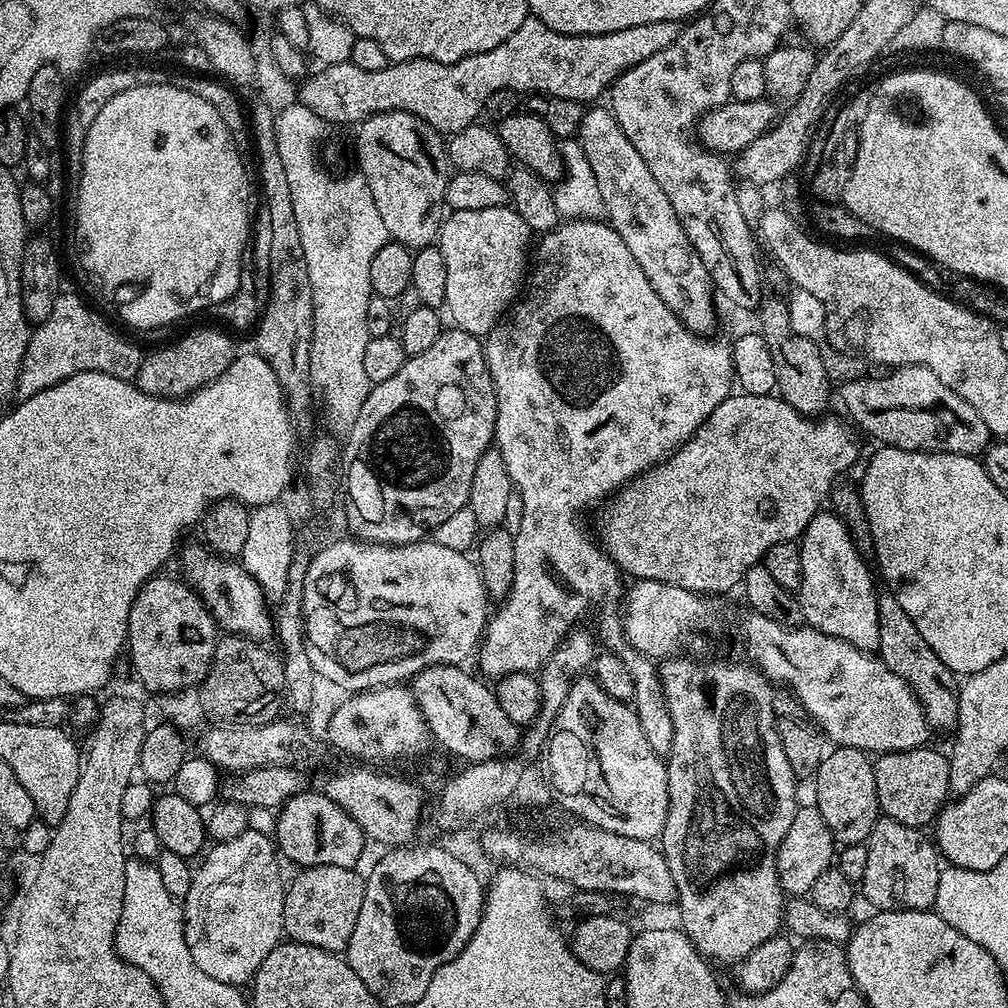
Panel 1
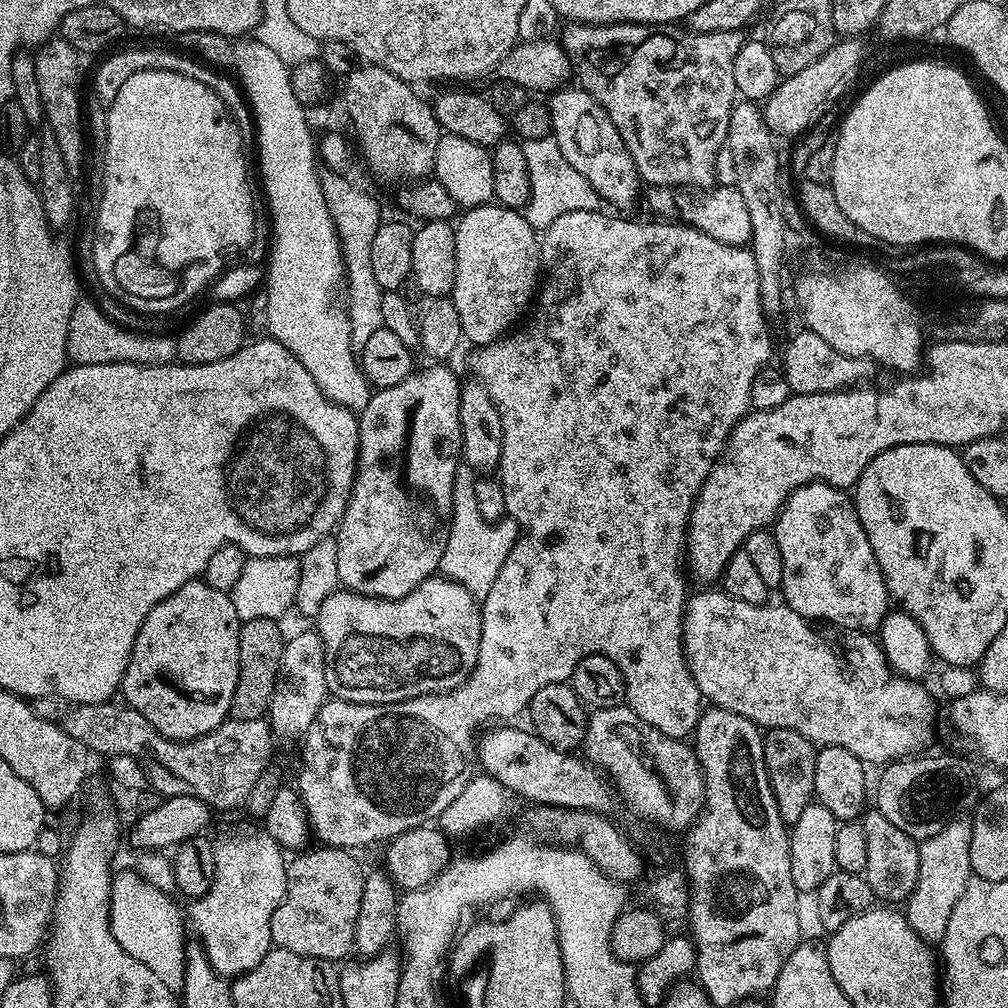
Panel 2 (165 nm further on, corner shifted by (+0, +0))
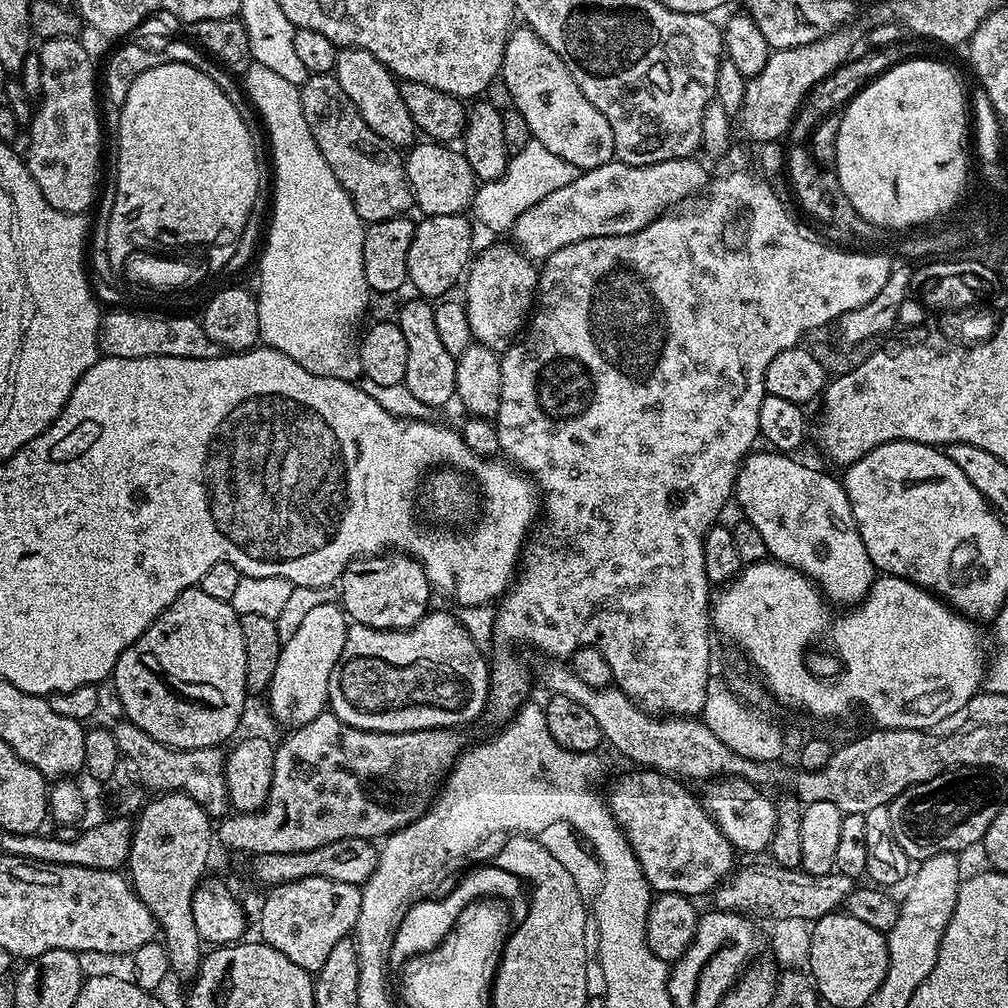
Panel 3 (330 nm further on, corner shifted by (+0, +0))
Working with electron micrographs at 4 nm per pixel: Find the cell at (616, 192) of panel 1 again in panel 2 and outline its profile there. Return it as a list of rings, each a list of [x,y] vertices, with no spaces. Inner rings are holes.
[[[579,86],[568,87],[561,87],[547,97],[546,103],[552,123],[551,137],[558,142],[558,150],[562,150],[562,158],[566,158],[566,162],[570,162],[570,166],[574,166],[574,170],[578,170],[578,174],[582,174],[582,178],[586,178],[586,182],[590,182],[590,186],[594,186],[601,201],[605,205],[613,204],[616,207],[613,209],[624,210],[620,208],[630,207],[635,202],[640,188],[642,192],[642,181],[634,166],[634,158],[630,158],[630,150],[626,150],[626,146],[622,142],[622,134],[618,134],[614,122],[610,122],[606,110],[602,110],[599,102]]]

